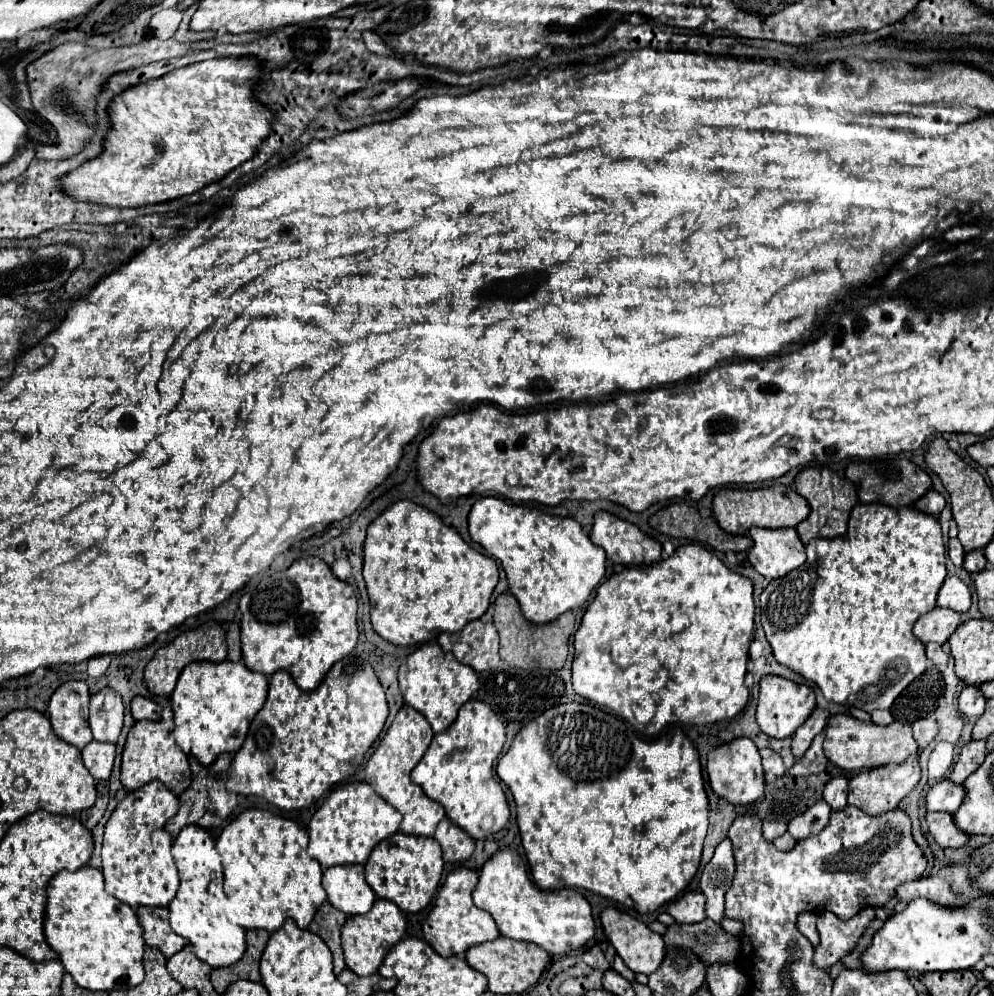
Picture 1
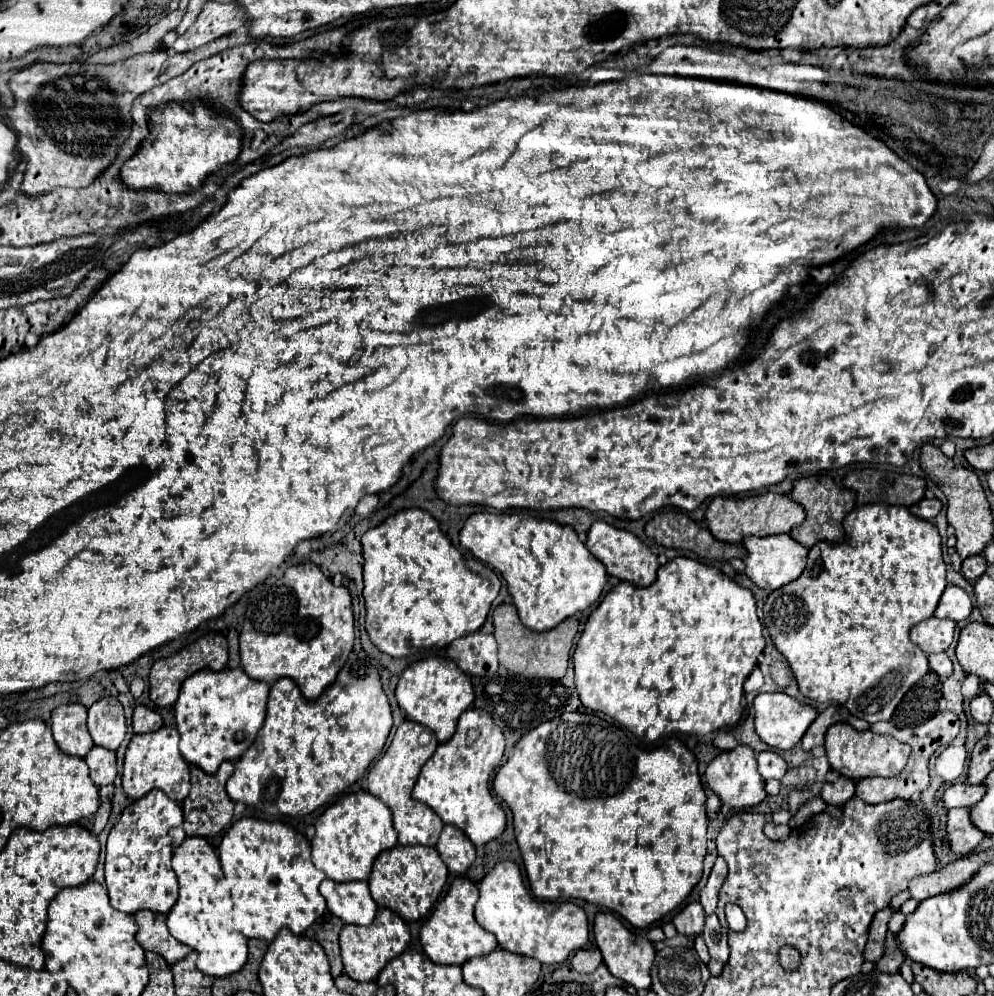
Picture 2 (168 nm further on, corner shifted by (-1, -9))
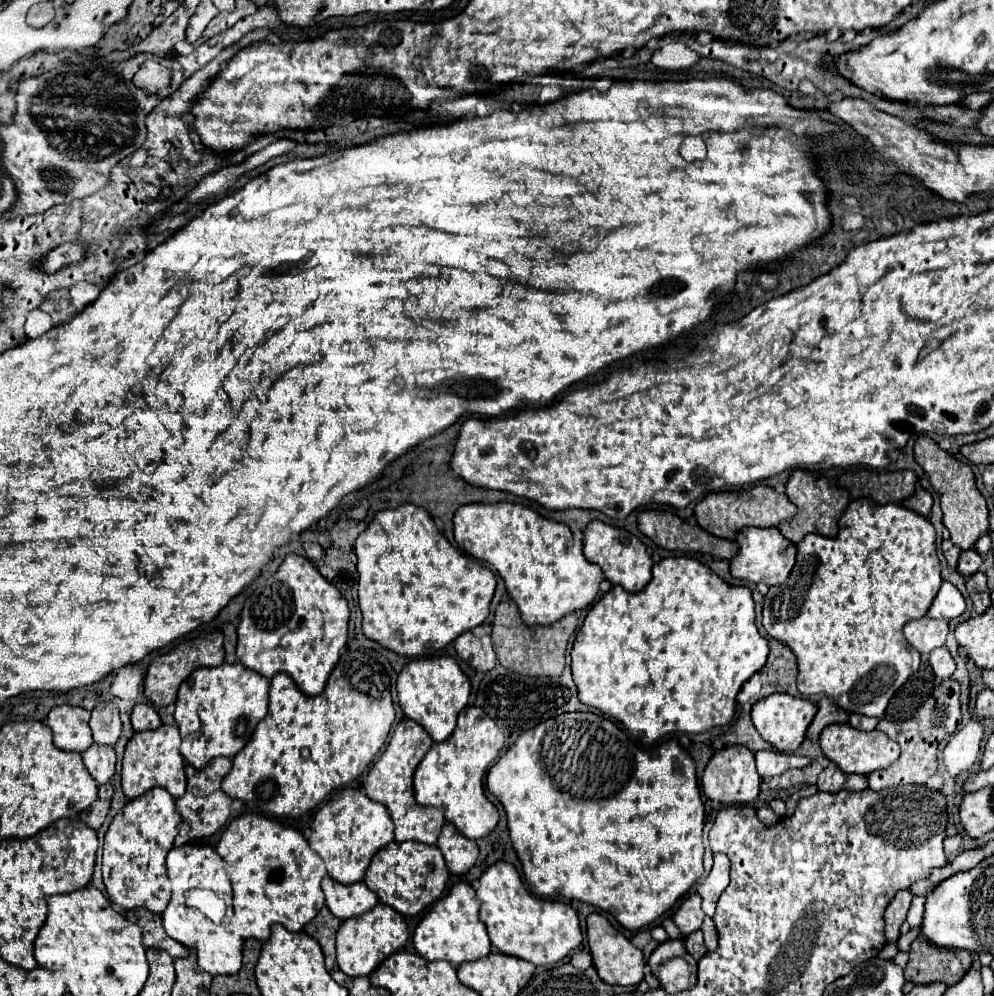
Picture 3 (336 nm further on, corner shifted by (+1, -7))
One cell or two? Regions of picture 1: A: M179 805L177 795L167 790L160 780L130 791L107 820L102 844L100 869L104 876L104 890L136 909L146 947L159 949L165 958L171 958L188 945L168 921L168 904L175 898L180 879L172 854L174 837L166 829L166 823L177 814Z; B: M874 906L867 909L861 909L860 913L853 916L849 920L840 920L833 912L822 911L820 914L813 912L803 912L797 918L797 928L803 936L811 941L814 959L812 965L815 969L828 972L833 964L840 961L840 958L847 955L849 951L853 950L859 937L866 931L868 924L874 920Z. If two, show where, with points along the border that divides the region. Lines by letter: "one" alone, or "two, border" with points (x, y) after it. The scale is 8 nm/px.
A: two, border (167, 907), (141, 905), (136, 909)
B: two, border (816, 914), (815, 926), (819, 940), (813, 948)

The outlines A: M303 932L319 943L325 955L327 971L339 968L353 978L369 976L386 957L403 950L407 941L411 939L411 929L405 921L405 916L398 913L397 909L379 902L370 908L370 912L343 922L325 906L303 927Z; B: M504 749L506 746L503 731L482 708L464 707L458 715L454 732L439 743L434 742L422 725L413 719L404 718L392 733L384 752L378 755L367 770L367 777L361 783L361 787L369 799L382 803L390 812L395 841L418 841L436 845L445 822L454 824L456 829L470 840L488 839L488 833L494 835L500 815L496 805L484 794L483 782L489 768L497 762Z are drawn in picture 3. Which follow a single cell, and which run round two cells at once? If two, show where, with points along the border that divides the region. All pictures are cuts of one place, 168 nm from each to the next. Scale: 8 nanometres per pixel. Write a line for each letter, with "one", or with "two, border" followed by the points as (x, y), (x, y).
A: two, border (341, 922), (337, 928), (334, 942), (337, 967)
B: two, border (434, 743), (429, 747), (413, 772), (413, 796), (420, 804), (437, 808), (445, 821)

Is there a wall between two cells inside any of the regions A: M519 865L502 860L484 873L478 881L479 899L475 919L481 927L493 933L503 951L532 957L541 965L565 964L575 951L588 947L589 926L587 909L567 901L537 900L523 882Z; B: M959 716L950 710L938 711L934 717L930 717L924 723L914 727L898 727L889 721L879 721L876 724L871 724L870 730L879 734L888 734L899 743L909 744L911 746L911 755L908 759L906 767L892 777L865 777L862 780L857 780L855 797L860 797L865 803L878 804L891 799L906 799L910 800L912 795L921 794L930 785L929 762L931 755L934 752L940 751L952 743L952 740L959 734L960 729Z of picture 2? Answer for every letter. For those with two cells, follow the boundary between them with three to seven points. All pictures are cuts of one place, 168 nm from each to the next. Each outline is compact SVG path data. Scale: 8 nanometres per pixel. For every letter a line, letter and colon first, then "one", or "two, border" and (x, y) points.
A: one
B: one

